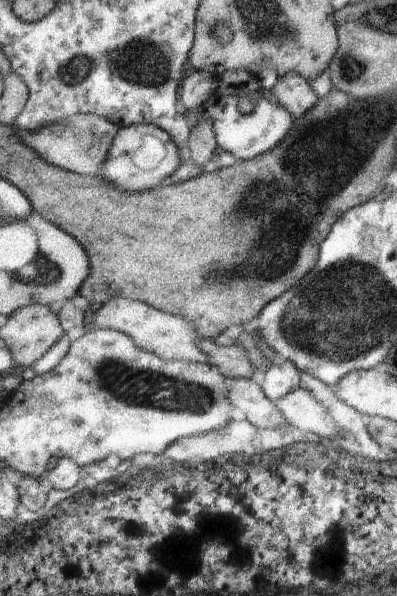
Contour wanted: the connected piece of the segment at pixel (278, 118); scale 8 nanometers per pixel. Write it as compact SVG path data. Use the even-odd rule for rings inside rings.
M263 95L255 103L255 108L246 116L242 116L230 104L224 104L218 110L214 106L214 110L212 110L212 102L204 102L198 109L184 112L187 114L190 124L200 117L207 117L211 121L216 145L222 148L223 151L232 153L237 161L252 159L275 148L295 126L294 117L282 106L269 102L266 95Z

